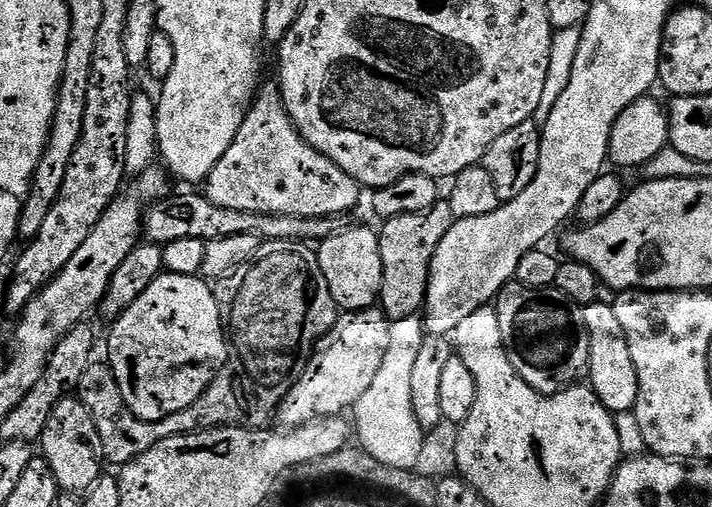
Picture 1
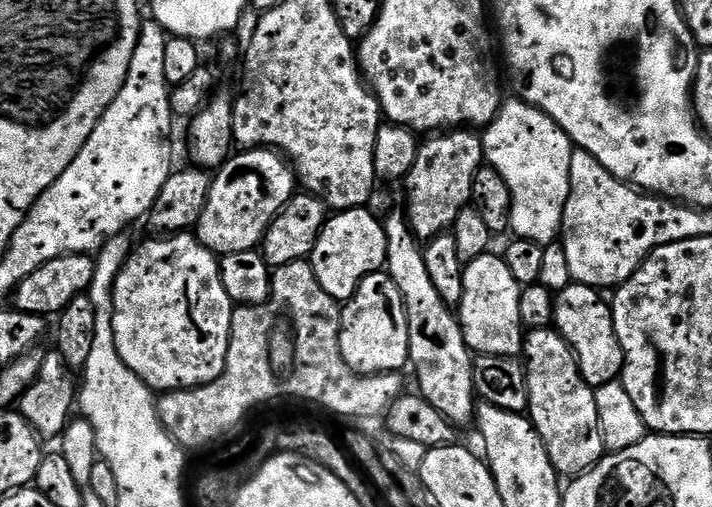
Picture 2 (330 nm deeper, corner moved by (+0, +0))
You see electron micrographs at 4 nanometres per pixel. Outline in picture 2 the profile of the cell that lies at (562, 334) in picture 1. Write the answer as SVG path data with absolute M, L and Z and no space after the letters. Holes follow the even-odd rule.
M555 327L534 330L525 335L522 363L528 377L527 415L546 446L546 454L550 454L550 462L564 478L589 472L606 455L606 449L598 422L596 394L582 378L572 347Z

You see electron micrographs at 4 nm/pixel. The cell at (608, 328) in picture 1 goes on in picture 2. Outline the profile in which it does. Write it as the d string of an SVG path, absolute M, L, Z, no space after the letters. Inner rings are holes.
M575 282L568 284L554 296L554 327L572 347L582 378L593 390L617 383L624 371L624 351L614 330L612 309L609 301L600 296L603 295L597 289Z

